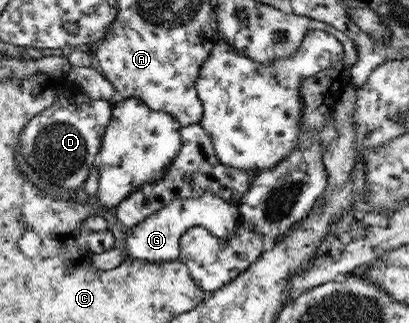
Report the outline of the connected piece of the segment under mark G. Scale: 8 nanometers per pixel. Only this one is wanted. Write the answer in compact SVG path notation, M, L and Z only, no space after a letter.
M206 192L196 199L175 199L163 210L144 219L138 226L129 229L126 237L128 259L140 259L146 263L166 263L179 259L179 242L192 227L204 227L222 242L228 242L243 223L238 203L230 203L214 192Z

